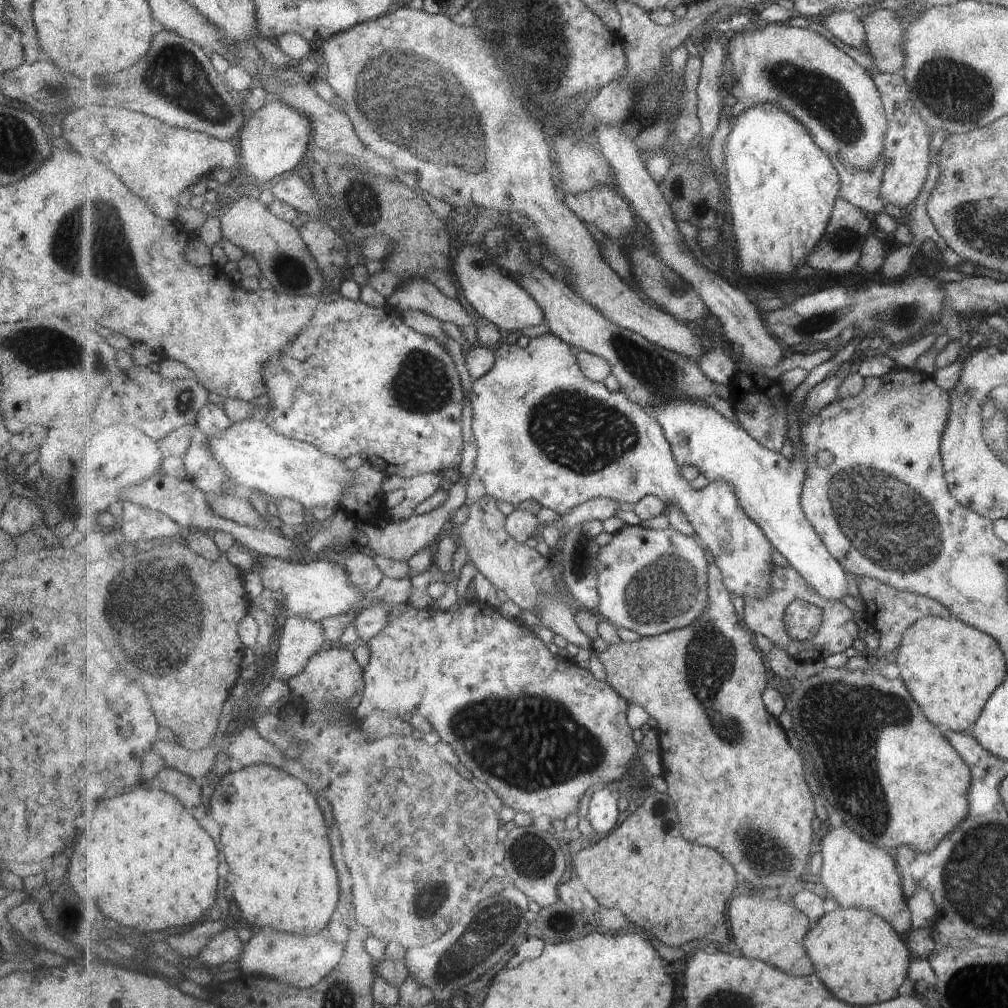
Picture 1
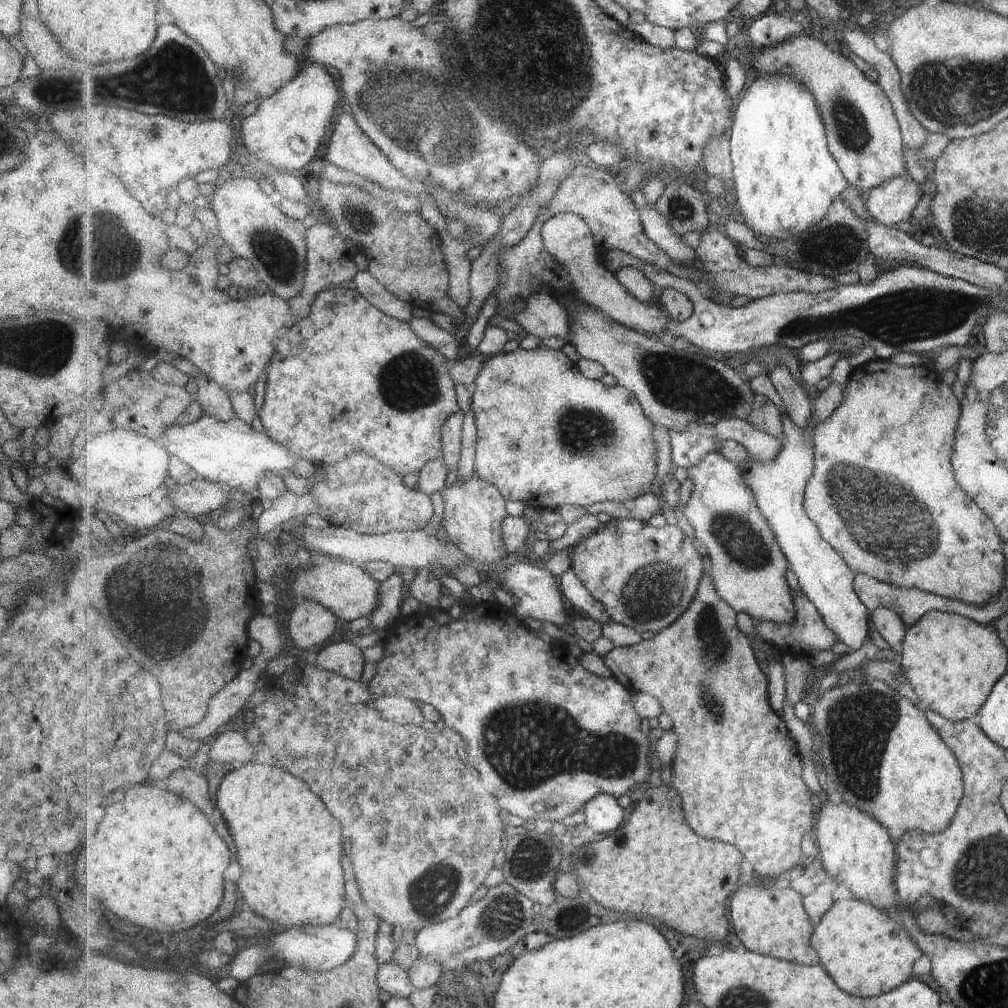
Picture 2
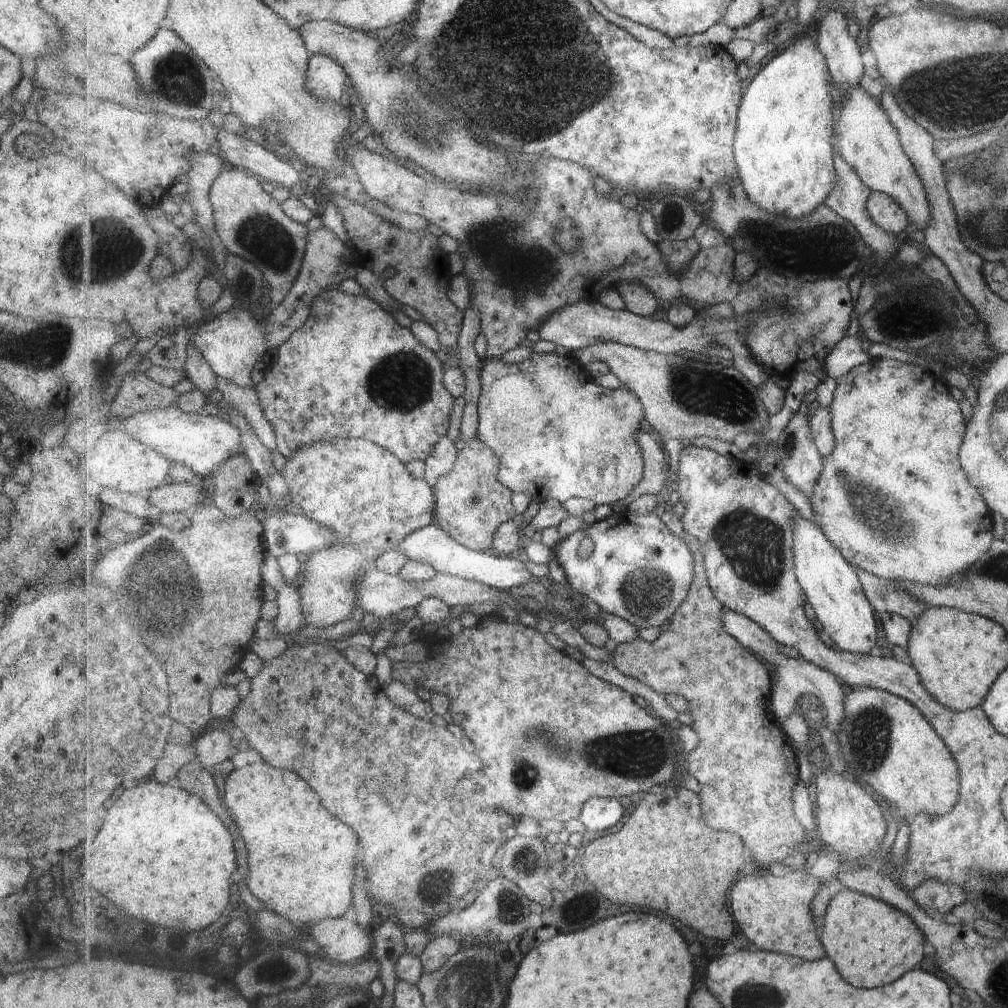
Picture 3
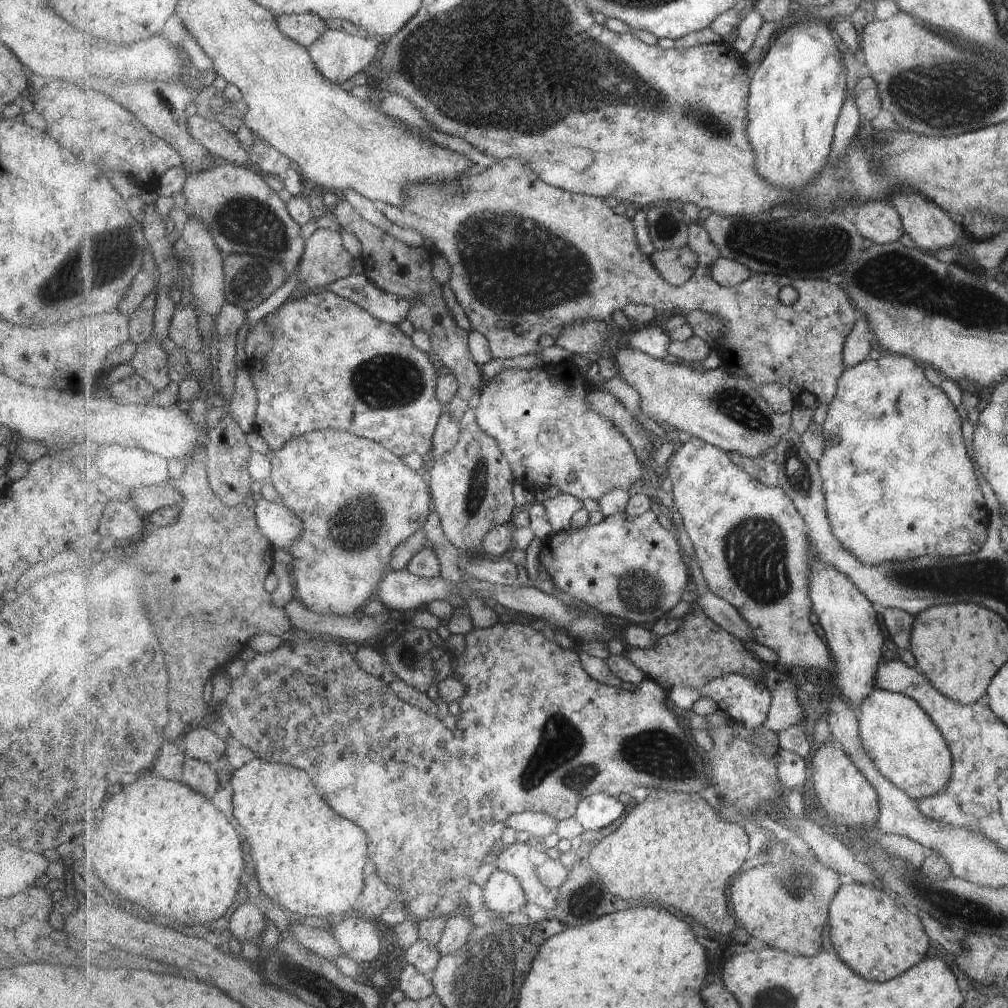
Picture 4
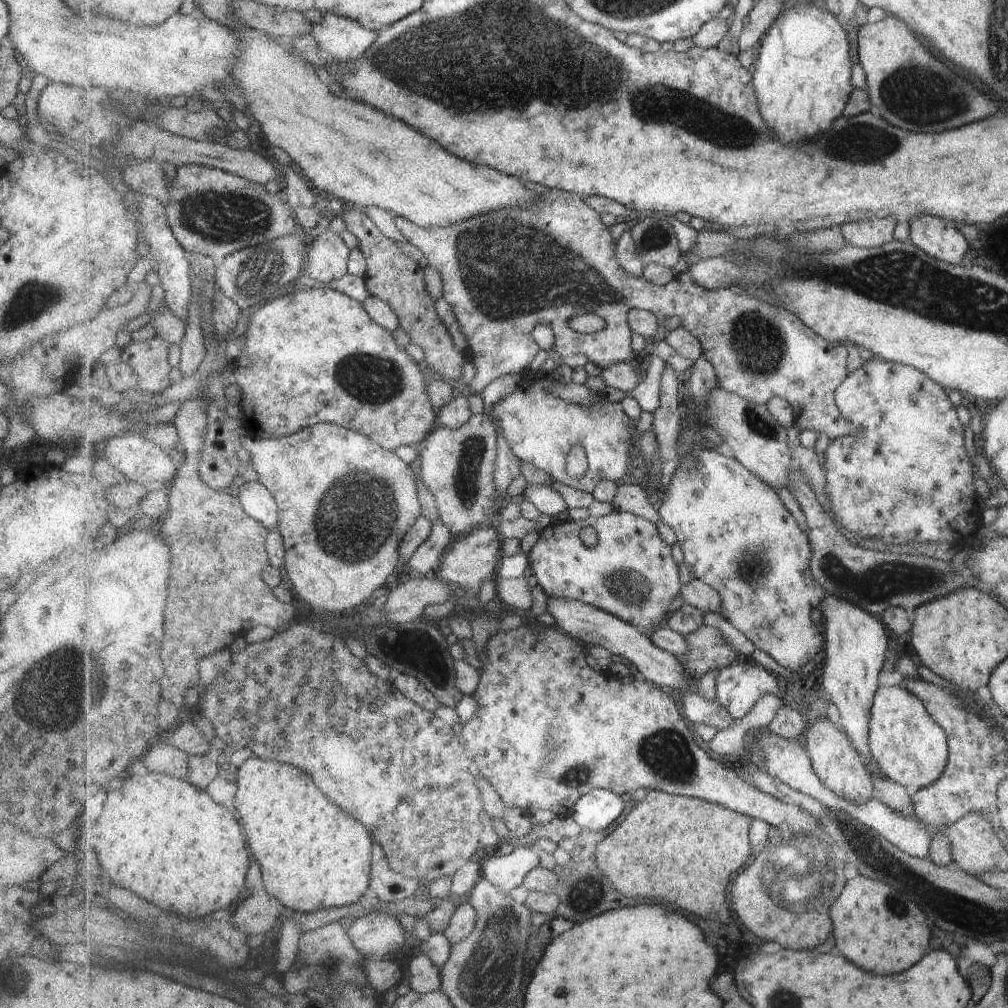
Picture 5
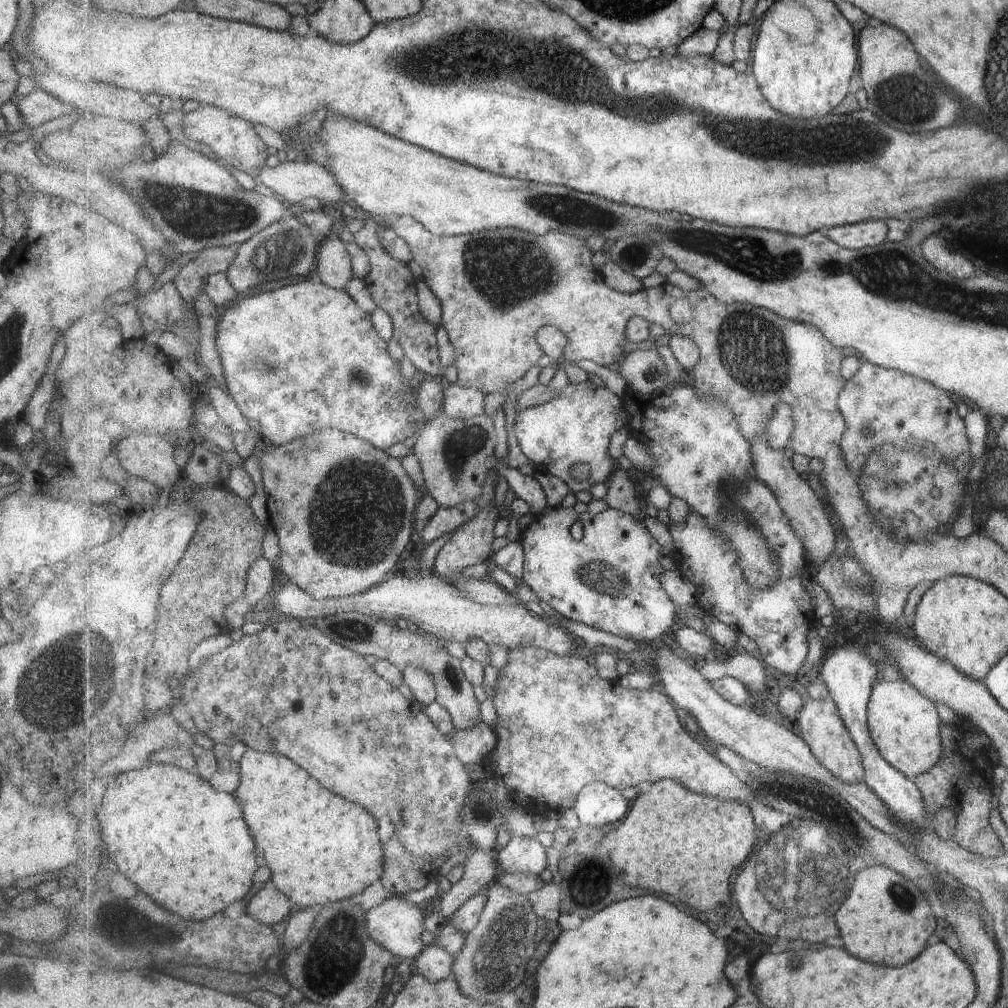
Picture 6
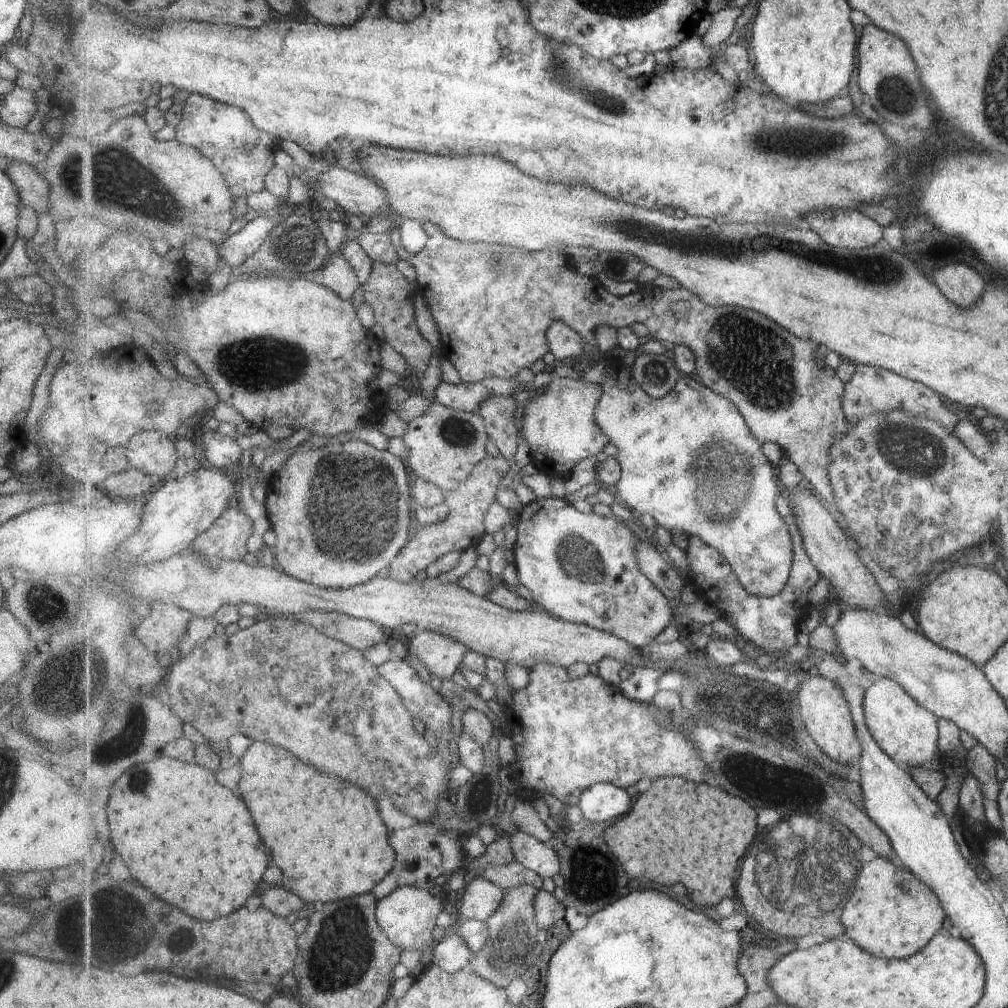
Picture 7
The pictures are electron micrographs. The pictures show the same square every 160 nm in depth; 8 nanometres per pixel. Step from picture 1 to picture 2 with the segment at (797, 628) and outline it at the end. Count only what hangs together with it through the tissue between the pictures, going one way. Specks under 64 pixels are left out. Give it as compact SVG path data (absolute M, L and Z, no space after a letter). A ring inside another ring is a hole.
M539 344L537 348L530 351L517 349L514 352L498 353L493 357L486 358L484 369L478 376L472 391L474 395L472 411L478 428L476 474L480 475L483 480L493 483L501 491L505 500L528 502L529 505L538 510L543 508L559 510L565 505L586 507L597 504L597 502L607 502L607 500L631 505L637 497L657 488L655 485L657 481L657 442L653 438L653 429L657 426L647 416L638 398L629 389L623 388L619 384L615 387L607 387L599 380L586 377L577 366L577 363L572 362L571 358L562 349L551 349ZM712 453L697 467L690 469L689 475L696 485L691 499L683 512L695 532L695 538L708 550L710 569L717 592L738 613L749 613L755 619L776 623L792 623L797 616L794 596L785 574L791 570L790 562L782 551L776 533L761 514L752 488L745 482L743 468L736 462L725 459L721 453Z

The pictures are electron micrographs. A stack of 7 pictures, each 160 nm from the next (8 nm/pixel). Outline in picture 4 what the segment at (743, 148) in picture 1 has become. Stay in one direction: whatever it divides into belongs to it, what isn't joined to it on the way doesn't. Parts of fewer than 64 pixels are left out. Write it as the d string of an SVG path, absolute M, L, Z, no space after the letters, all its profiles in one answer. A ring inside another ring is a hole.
M793 24L771 45L752 76L749 142L757 156L757 174L777 188L803 189L828 168L836 124L848 95L840 42L832 24Z

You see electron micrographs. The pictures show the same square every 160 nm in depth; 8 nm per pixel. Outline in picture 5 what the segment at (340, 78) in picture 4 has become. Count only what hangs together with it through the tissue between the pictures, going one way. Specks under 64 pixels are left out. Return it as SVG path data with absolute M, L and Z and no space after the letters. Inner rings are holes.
M326 13L324 21L314 26L314 40L317 50L325 51L337 61L351 61L363 56L378 37L362 27L357 21Z

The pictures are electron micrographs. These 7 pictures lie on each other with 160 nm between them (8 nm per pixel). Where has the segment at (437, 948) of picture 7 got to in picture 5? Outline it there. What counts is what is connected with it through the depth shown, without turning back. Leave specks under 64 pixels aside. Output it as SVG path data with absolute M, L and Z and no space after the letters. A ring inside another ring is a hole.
M418 952L408 966L410 988L420 993L438 991L442 988L441 967L438 967L429 956Z

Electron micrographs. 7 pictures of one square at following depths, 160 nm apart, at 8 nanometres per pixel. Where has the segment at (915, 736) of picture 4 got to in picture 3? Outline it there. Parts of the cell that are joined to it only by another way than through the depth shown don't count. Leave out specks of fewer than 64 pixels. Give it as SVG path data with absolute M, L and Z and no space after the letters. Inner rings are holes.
M864 687L863 690L853 688L845 700L845 708L847 708L847 720L844 727L849 726L855 730L851 730L853 736L841 736L841 732L837 732L836 736L840 743L840 752L843 752L849 768L844 774L850 780L863 784L863 788L873 798L877 798L877 802L881 800L881 804L889 806L891 810L895 810L897 816L903 816L906 820L921 812L927 812L931 816L942 816L957 804L959 776L955 762L947 752L945 744L913 705L892 693Z

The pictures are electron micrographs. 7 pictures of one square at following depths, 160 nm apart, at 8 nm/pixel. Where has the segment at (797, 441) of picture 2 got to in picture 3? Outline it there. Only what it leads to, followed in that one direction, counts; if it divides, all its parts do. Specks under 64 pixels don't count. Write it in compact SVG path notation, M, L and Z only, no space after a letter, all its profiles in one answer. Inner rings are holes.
M795 512L791 520L795 534L797 579L805 588L805 595L809 596L816 619L835 647L841 648L843 652L867 656L873 651L873 644L877 640L877 624L873 618L873 606L865 595L855 568L835 550L836 546L811 520L799 512Z

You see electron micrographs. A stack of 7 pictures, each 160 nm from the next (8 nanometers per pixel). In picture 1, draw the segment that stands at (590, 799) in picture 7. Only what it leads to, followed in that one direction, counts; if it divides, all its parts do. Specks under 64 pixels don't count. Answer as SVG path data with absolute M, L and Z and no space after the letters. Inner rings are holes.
M598 788L594 791L589 802L587 820L595 833L613 832L619 824L621 812L619 812L619 795L611 788Z

